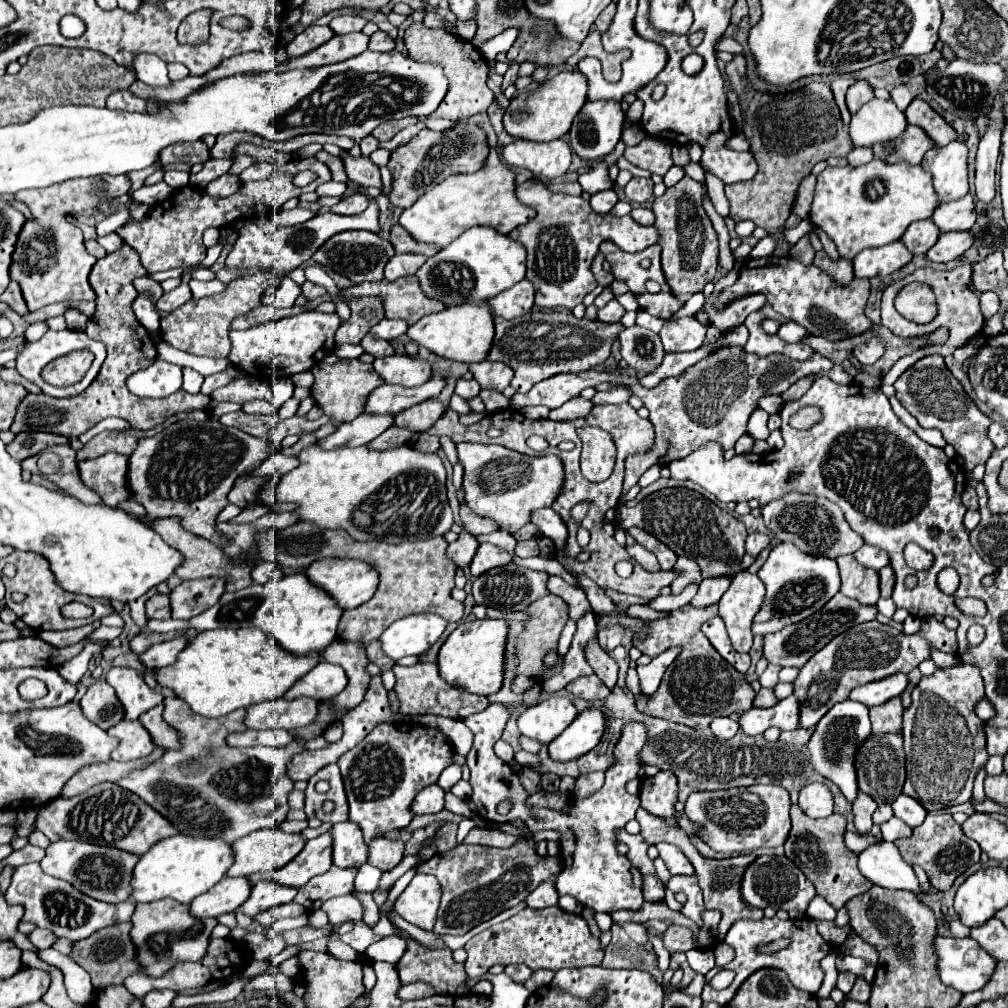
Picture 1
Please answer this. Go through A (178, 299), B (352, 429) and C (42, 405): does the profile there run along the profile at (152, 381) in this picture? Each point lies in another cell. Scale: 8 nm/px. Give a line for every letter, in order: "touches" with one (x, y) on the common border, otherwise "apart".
A: apart
B: apart
C: touches (146, 396)

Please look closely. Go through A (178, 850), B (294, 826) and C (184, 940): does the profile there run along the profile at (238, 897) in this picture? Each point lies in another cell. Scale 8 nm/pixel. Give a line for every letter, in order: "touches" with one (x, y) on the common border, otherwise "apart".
A: touches (207, 890)
B: apart
C: touches (199, 917)

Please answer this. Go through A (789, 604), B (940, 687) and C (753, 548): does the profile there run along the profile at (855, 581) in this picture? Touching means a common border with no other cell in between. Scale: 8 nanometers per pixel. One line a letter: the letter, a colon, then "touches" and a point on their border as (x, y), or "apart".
A: touches (838, 574)
B: apart
C: apart

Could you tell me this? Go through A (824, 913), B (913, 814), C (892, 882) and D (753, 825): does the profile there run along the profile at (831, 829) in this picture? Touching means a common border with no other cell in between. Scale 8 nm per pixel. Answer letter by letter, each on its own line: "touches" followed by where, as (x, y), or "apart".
A: touches (827, 901)
B: apart
C: touches (861, 872)
D: touches (791, 825)

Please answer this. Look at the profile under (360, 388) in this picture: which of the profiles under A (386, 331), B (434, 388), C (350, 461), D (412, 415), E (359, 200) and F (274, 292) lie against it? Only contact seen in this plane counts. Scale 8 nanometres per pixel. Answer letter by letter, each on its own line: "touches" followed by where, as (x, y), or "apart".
A: apart
B: touches (369, 394)
C: apart
D: apart
E: apart
F: apart

